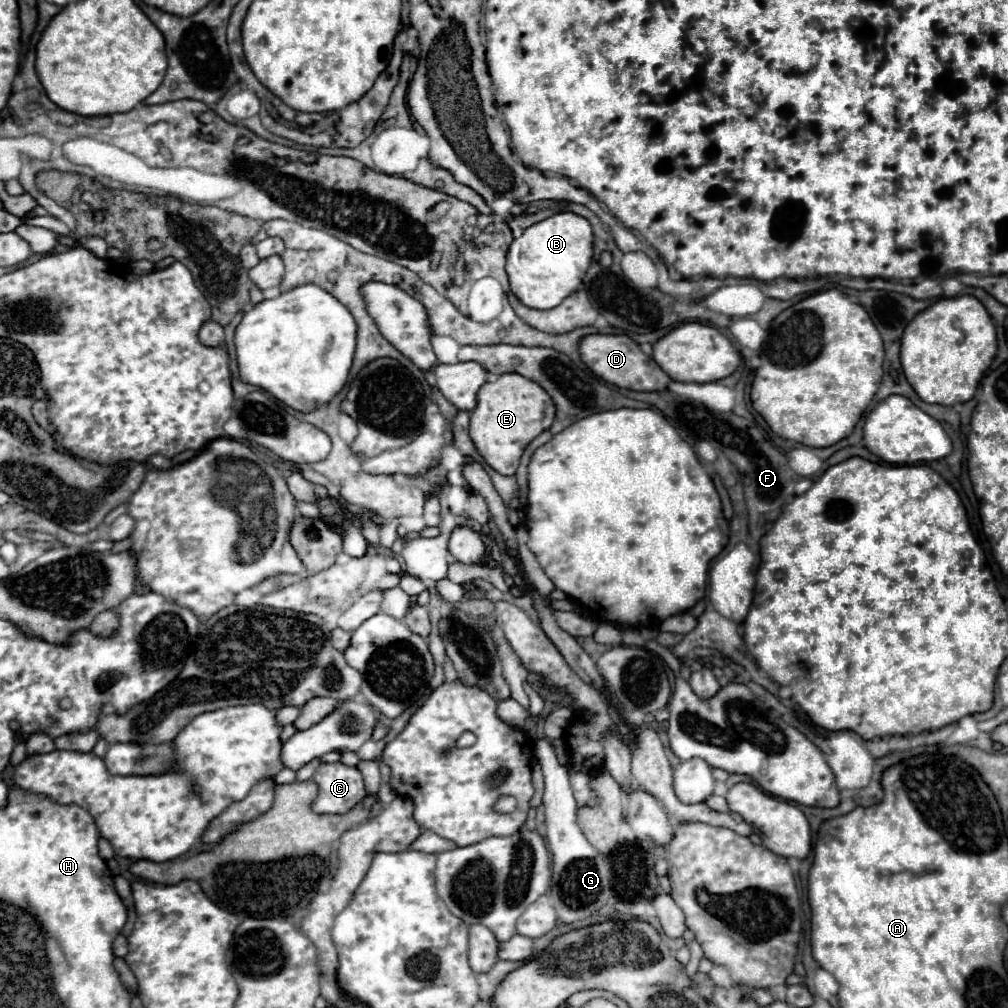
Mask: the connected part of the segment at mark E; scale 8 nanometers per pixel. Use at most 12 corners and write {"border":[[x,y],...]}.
{"border":[[519,373],[487,381],[471,439],[501,475],[555,419],[547,391]]}

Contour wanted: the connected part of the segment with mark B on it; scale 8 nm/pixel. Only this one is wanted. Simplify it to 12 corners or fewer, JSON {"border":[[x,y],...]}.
{"border":[[557,213],[515,239],[511,291],[553,309],[593,257],[585,217]]}

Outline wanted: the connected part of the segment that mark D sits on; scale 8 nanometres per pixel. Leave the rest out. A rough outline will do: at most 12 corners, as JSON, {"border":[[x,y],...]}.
{"border":[[587,335],[581,359],[621,389],[663,391],[671,377],[627,335]]}

